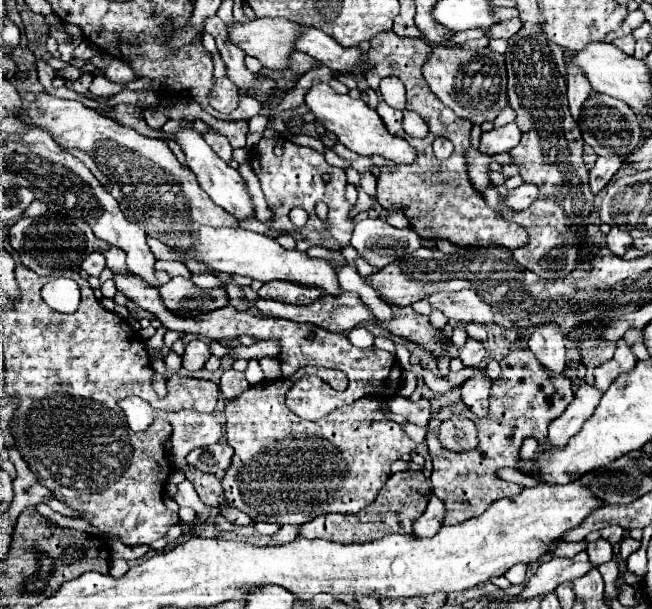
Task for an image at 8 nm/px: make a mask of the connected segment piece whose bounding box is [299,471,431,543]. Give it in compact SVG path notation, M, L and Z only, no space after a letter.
M401 471L387 479L385 487L379 491L375 501L359 511L357 515L321 515L321 519L313 519L301 525L299 535L305 539L327 539L335 543L365 543L381 539L389 533L411 533L417 517L423 515L431 497L431 487L421 471Z

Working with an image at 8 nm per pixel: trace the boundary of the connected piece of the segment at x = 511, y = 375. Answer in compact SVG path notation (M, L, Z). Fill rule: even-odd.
M517 349L509 353L501 361L501 377L499 381L493 381L491 397L489 397L489 413L485 417L473 415L469 407L459 403L451 403L439 411L432 411L428 424L426 442L431 451L433 461L433 473L431 473L431 485L433 493L445 501L447 505L447 525L461 523L469 517L481 515L493 501L501 497L511 497L523 491L521 485L503 481L497 471L501 467L519 467L519 449L525 439L533 437L539 441L539 445L547 439L547 427L553 419L557 419L567 405L573 401L573 389L571 381L563 375L555 375L553 371L547 371L529 349ZM521 365L527 365L529 371L523 371ZM453 413L461 413L465 417L473 415L473 423L479 429L479 447L471 453L451 453L441 449L437 439L441 421L449 419Z

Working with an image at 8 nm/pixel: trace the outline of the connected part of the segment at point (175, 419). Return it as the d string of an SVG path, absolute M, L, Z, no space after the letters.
M179 411L163 415L171 427L171 455L179 469L187 467L189 451L205 445L213 445L221 439L221 423L213 415L197 411Z

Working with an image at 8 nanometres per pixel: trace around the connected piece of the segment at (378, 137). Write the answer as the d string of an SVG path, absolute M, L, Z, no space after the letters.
M313 83L305 95L305 103L309 111L315 115L315 121L325 127L325 131L333 133L347 149L359 155L381 155L395 163L411 163L415 159L415 149L399 137L389 135L381 117L365 105L363 99L351 99L349 95L339 95L329 83Z

